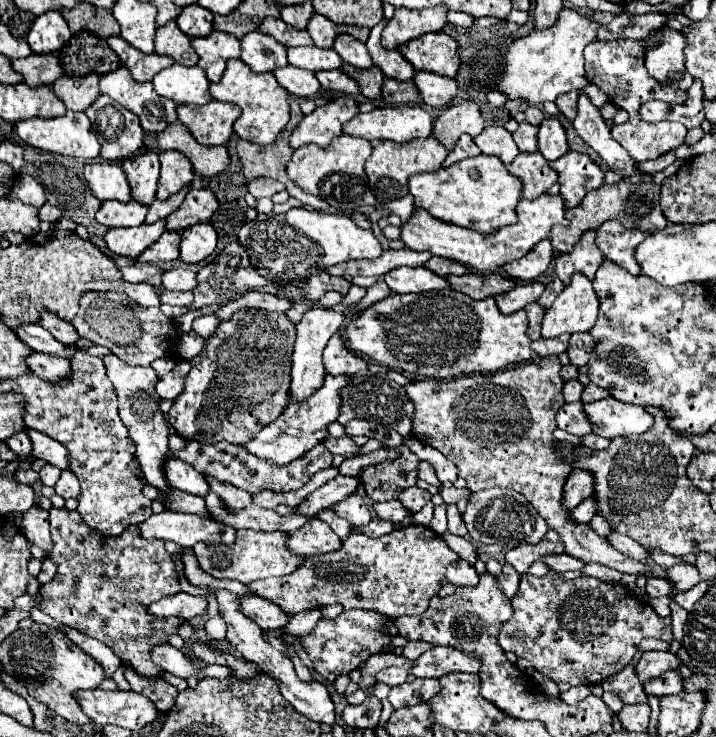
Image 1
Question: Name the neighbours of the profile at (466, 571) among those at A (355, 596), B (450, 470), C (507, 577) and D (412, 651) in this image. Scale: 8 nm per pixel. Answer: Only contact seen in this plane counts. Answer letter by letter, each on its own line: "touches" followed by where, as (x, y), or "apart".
A: touches (448, 566)
B: apart
C: apart
D: apart

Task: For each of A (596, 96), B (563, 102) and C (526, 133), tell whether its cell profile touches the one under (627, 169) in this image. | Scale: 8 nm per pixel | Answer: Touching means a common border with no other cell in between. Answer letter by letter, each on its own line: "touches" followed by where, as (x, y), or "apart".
A: touches (590, 99)
B: touches (577, 105)
C: apart

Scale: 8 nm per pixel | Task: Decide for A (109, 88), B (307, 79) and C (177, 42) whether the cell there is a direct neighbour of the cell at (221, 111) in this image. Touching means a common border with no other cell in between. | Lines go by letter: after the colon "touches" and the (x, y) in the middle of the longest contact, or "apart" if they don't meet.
A: touches (176, 112)
B: apart
C: apart

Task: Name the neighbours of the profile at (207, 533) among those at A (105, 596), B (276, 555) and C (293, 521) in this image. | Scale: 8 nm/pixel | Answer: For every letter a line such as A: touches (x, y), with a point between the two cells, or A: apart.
A: touches (147, 537)
B: touches (217, 544)
C: touches (224, 522)

